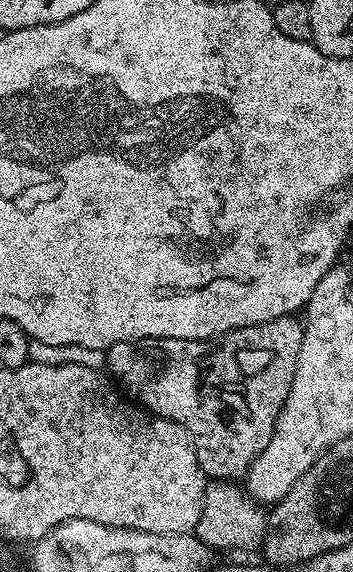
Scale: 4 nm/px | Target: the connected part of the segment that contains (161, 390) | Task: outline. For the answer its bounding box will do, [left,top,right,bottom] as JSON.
[106,315,304,483]

